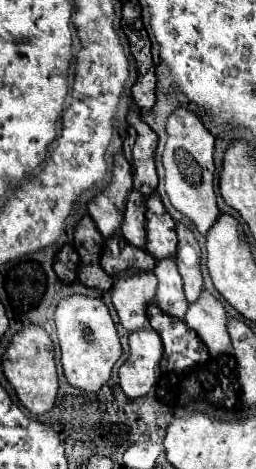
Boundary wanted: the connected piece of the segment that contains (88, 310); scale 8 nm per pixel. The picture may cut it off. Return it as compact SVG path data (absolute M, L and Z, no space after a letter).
M72 295L58 303L54 321L58 327L62 369L68 383L86 393L98 393L110 381L112 367L122 355L122 345L118 341L116 327L108 313L108 307L100 299Z

